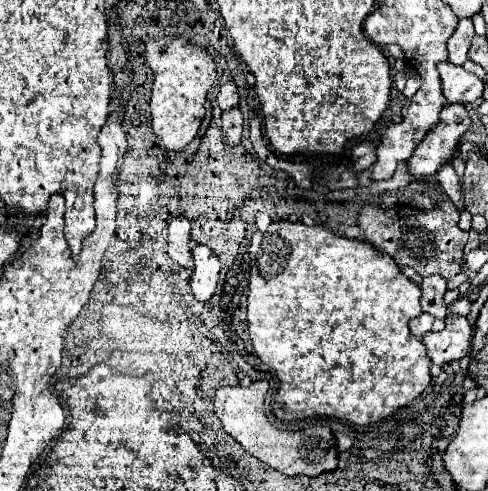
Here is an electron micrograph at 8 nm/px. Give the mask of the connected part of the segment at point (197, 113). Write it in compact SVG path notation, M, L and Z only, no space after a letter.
M161 38L147 42L145 62L155 76L149 102L153 132L167 150L179 152L195 138L201 126L207 90L216 82L216 65L205 50L189 44L185 38Z

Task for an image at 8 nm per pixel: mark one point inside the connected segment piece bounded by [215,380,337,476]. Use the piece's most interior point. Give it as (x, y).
(240, 408)

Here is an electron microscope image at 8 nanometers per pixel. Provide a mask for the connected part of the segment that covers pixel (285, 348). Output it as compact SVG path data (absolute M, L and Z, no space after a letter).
M289 220L271 224L267 236L279 236L279 250L293 250L293 256L285 260L285 266L275 276L251 272L251 292L247 298L247 322L255 352L275 370L281 382L274 398L275 416L279 420L333 416L369 426L421 396L431 382L431 360L427 358L425 344L415 340L409 330L409 320L423 314L419 304L421 288L405 278L387 254L379 254L363 240L335 236L321 226Z

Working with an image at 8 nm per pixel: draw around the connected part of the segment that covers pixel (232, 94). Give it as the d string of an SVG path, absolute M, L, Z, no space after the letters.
M229 80L227 84L223 84L223 86L221 86L221 90L219 90L219 94L217 94L217 104L219 104L219 108L221 108L223 112L227 112L227 110L235 108L238 103L239 94L237 86Z

